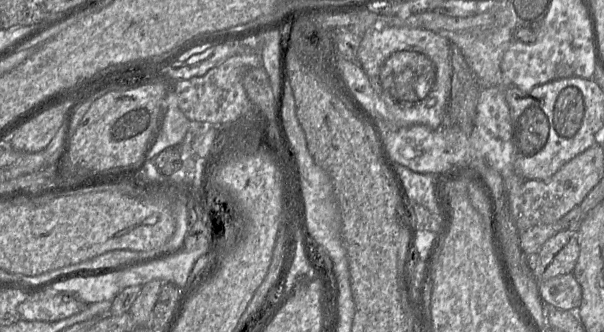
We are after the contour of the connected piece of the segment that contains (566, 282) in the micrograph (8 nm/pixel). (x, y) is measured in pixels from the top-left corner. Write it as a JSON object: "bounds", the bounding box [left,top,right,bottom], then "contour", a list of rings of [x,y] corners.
{"bounds":[538,273,582,312],"contour":[[[572,273],[538,281],[538,291],[543,303],[575,312],[580,307],[582,289]]]}

